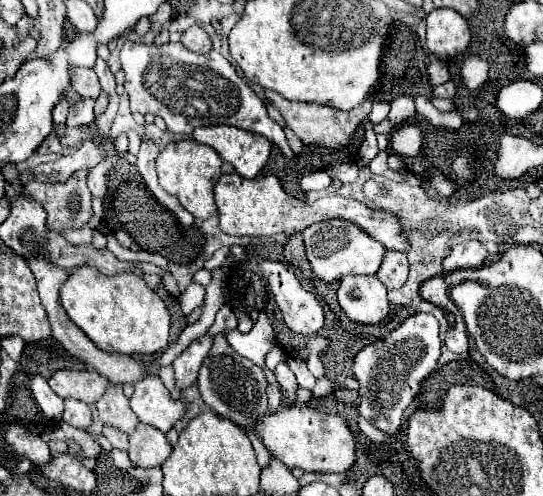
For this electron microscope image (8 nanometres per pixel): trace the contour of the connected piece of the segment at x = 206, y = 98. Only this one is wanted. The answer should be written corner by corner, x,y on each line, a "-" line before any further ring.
127,40
121,48
121,68
125,72
125,90
129,94
131,112
151,112
161,116
167,130
175,134
191,134
199,126
213,124
229,124
257,132
277,144
287,160
293,160
283,128
269,118
265,104
219,52
193,54
191,50
185,50
181,42
155,46

